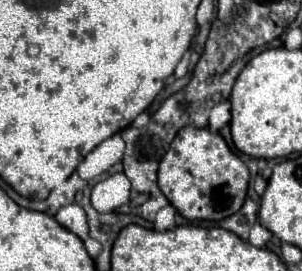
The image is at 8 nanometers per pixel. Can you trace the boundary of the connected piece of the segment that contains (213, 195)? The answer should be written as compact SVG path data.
M183 128L171 142L171 148L163 156L159 164L159 188L167 196L167 200L177 208L177 212L187 220L209 220L219 222L231 214L235 214L247 194L249 184L249 170L239 160L237 154L231 152L231 148L225 144L225 140L219 134L213 134L209 128Z

